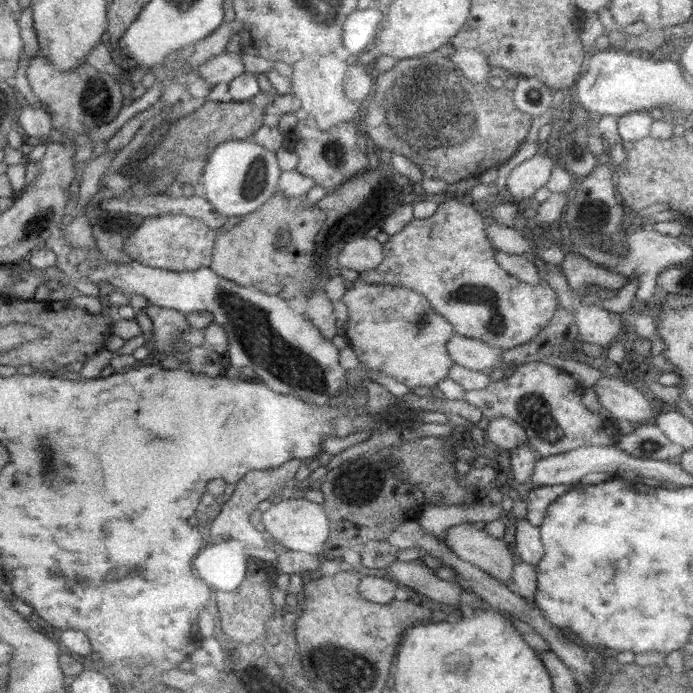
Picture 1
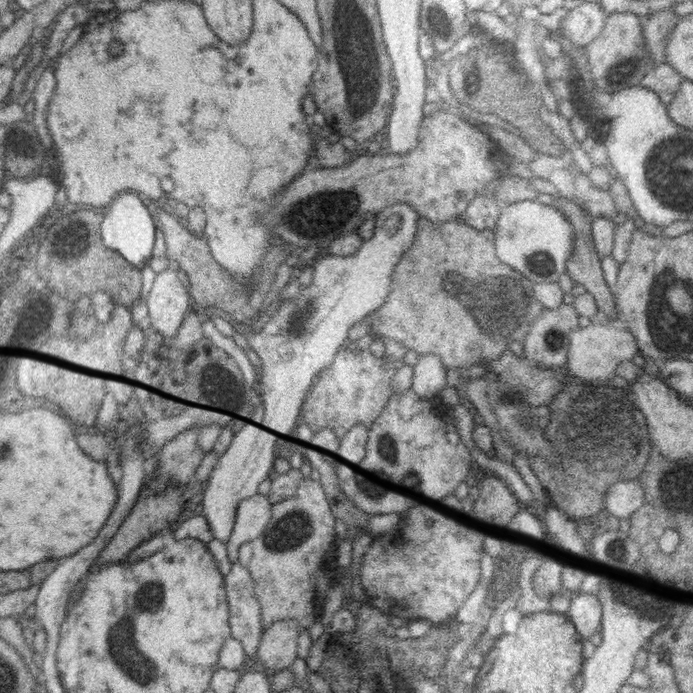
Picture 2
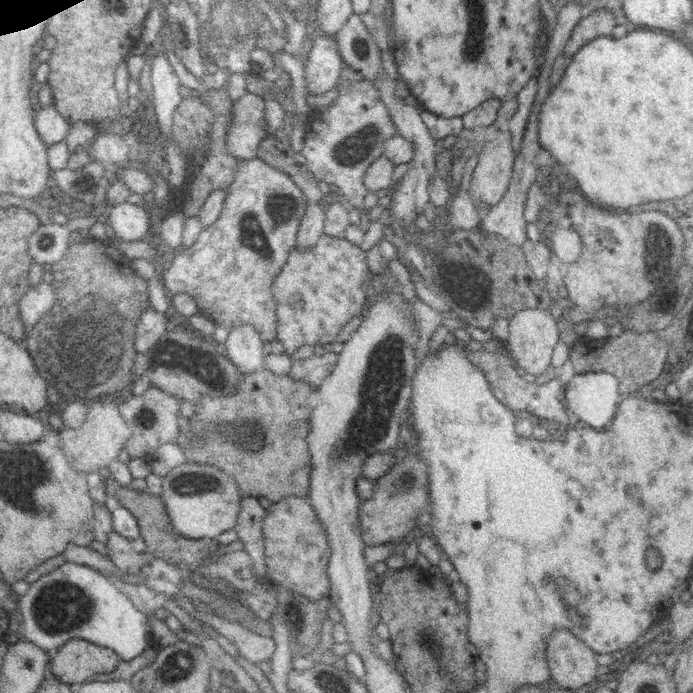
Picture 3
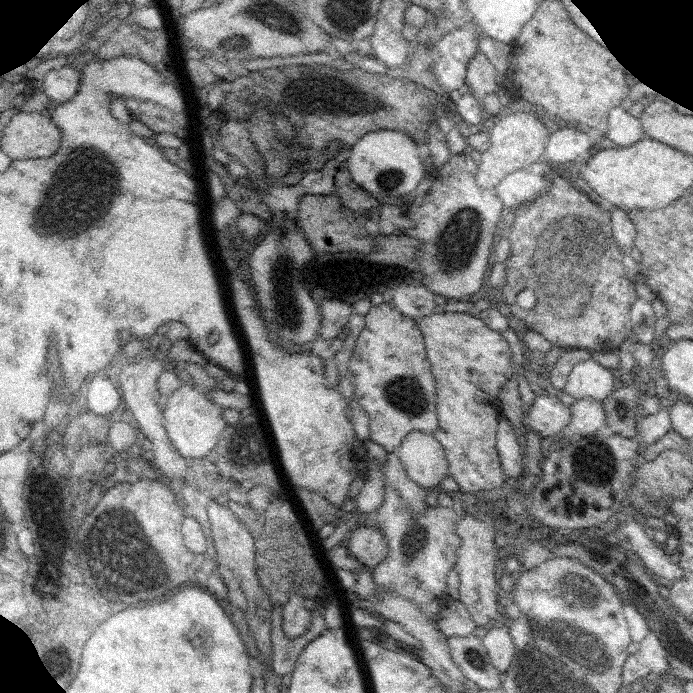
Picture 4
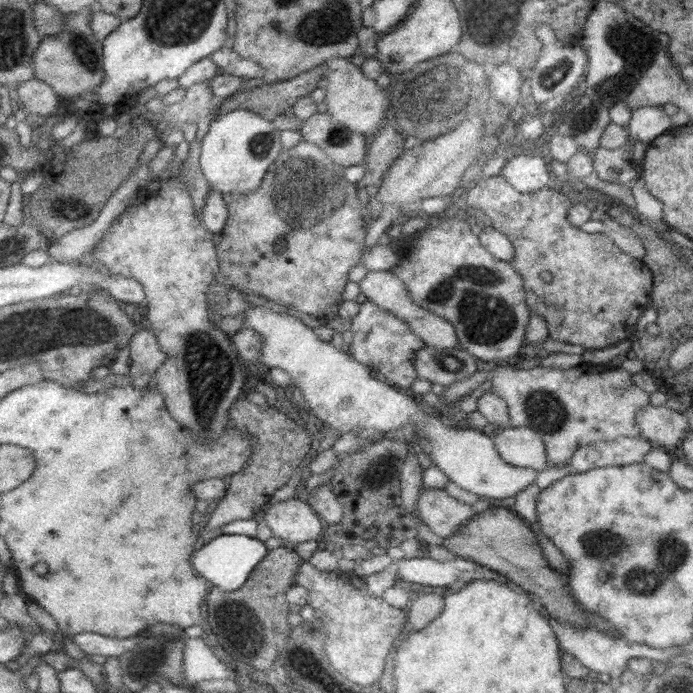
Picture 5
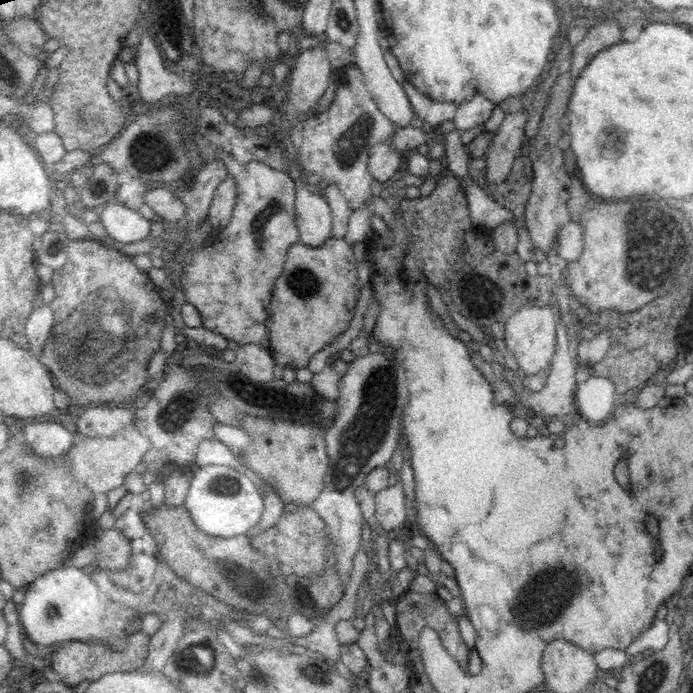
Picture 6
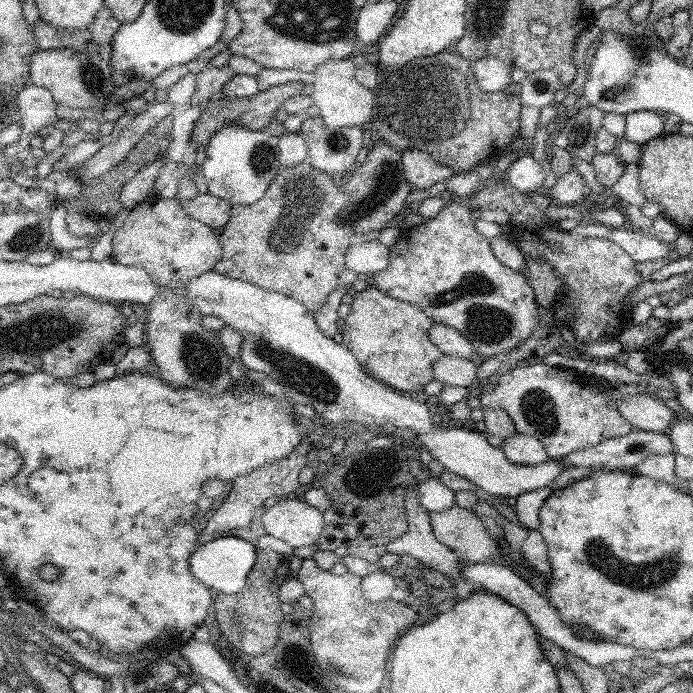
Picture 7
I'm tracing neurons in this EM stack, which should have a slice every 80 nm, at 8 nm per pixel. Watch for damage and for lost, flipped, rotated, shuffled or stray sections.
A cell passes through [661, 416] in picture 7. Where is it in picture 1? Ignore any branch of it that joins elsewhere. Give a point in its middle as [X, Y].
[625, 402]

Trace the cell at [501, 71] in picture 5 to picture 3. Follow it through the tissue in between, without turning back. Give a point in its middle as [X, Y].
[39, 300]

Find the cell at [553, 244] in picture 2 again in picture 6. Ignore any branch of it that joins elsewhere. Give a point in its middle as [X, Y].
[222, 501]

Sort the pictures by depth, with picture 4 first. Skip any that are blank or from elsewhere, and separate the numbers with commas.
4, 6, 1, 3, 7, 2, 5

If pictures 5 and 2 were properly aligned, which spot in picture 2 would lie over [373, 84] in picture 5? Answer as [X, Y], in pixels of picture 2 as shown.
[615, 374]

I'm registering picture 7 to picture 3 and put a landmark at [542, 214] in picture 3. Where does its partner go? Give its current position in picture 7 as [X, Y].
[413, 576]

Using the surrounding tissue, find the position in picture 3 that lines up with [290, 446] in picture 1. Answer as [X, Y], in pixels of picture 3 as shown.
[460, 367]

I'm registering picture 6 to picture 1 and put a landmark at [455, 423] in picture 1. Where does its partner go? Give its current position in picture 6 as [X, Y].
[385, 219]

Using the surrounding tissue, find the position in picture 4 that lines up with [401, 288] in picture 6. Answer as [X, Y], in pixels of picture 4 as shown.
[303, 428]

